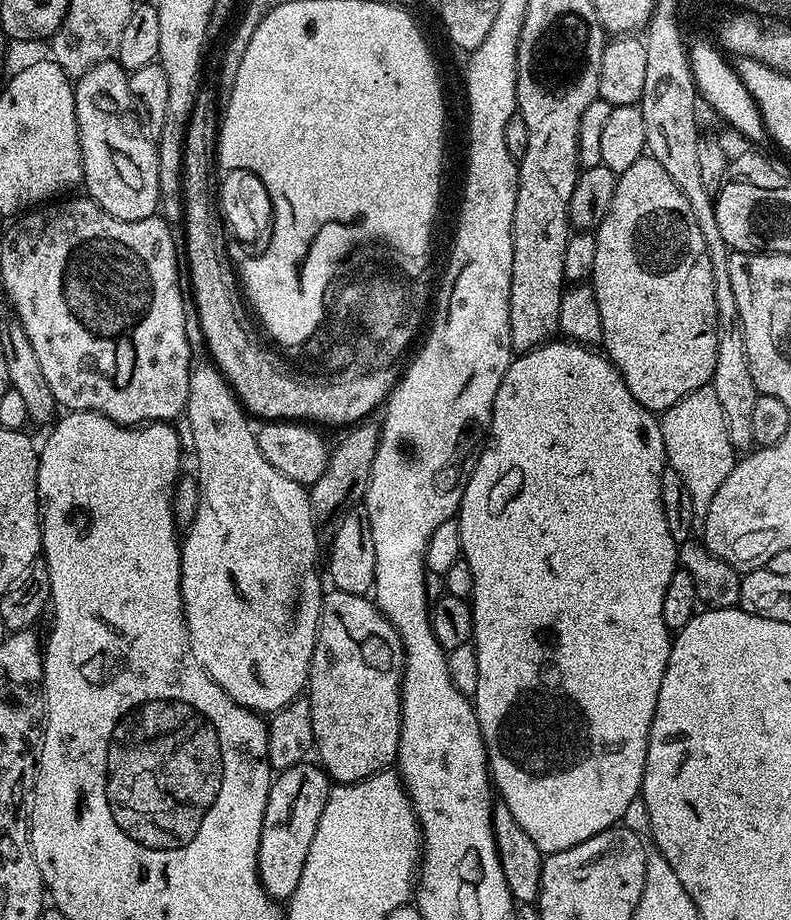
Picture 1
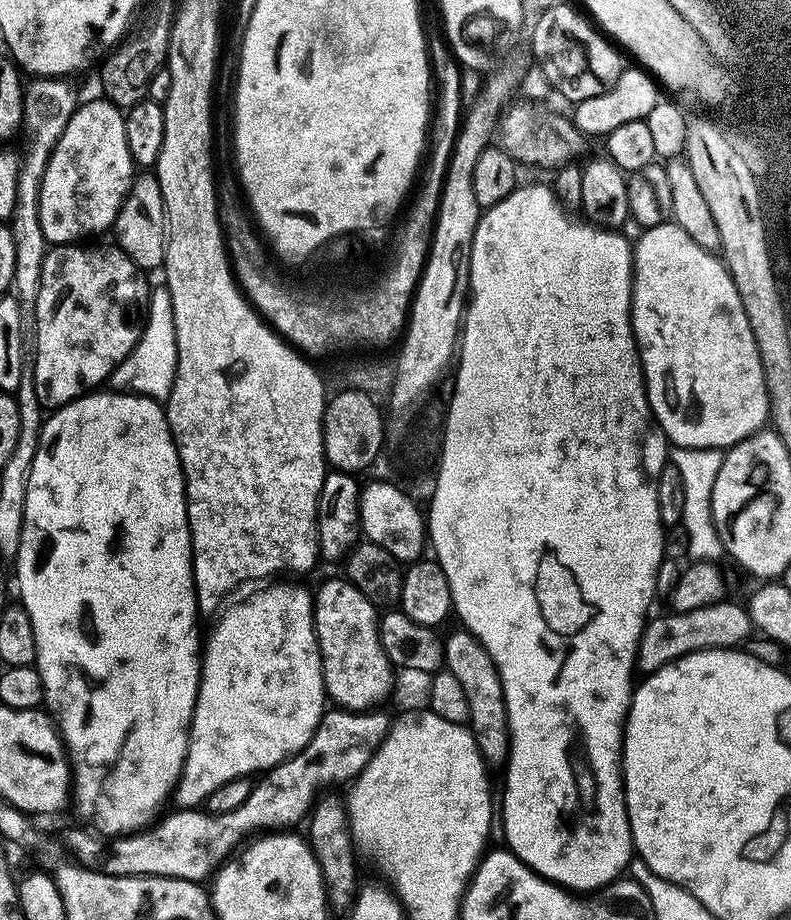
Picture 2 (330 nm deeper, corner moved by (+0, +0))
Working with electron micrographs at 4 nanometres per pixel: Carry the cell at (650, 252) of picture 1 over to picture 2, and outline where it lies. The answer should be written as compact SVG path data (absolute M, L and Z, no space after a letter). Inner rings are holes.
M675 222L656 224L652 228L643 229L639 234L641 236L634 240L632 253L632 332L636 336L636 348L640 351L640 365L644 371L644 385L648 391L653 417L665 436L677 448L727 450L745 440L747 436L752 436L770 420L766 380L760 377L758 342L754 342L754 330L750 330L742 298L738 298L738 290L734 286L732 275L724 267L723 259L719 255L702 250L702 246L698 246L698 242L694 242L694 238L690 238L690 234L686 234L686 230L682 230Z

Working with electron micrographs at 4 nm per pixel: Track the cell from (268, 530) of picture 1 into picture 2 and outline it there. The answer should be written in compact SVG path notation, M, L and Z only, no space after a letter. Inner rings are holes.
M276 584L269 592L260 592L257 596L248 596L241 604L236 604L216 625L212 633L207 633L202 644L202 663L200 666L200 689L196 695L196 705L192 715L192 727L188 730L188 753L184 759L184 767L180 769L180 780L174 793L175 807L180 810L196 810L207 801L218 786L226 786L226 782L243 780L251 777L251 772L263 774L270 768L298 754L314 738L314 730L326 711L326 693L324 690L324 671L320 665L320 643L316 641L316 617L314 615L314 596L300 584Z

